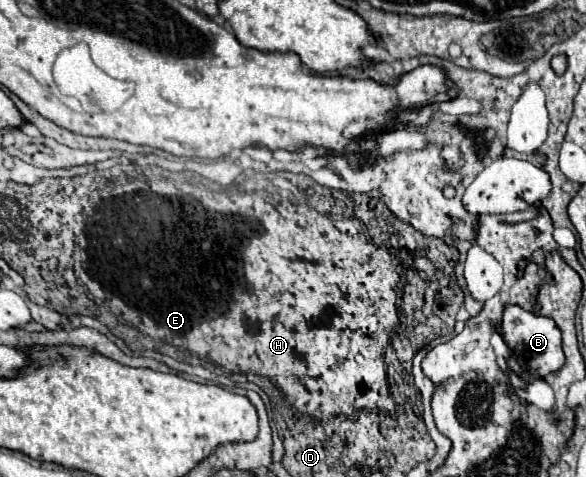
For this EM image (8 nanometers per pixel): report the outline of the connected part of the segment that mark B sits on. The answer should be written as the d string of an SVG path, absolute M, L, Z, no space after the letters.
M507 306L503 312L503 340L509 346L513 360L515 362L525 362L525 378L529 380L545 380L549 374L557 372L563 362L563 350L561 350L561 332L555 326L555 322L551 318L533 314L533 312L525 312L519 306Z

